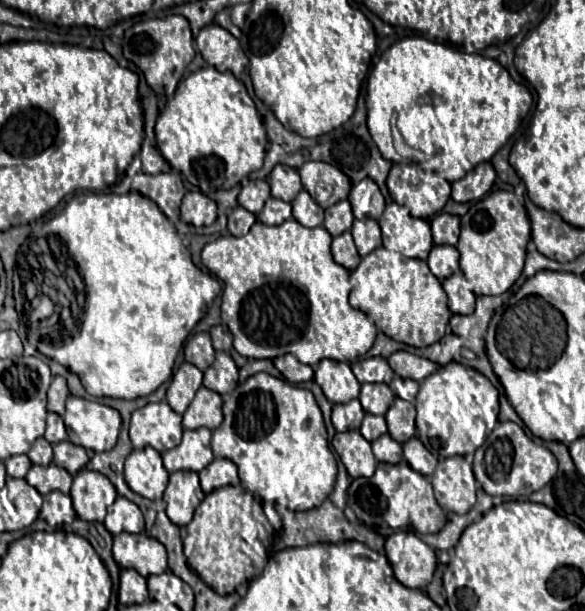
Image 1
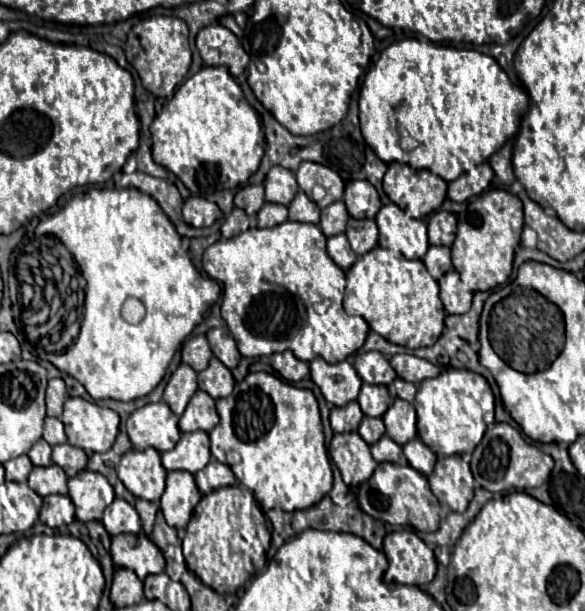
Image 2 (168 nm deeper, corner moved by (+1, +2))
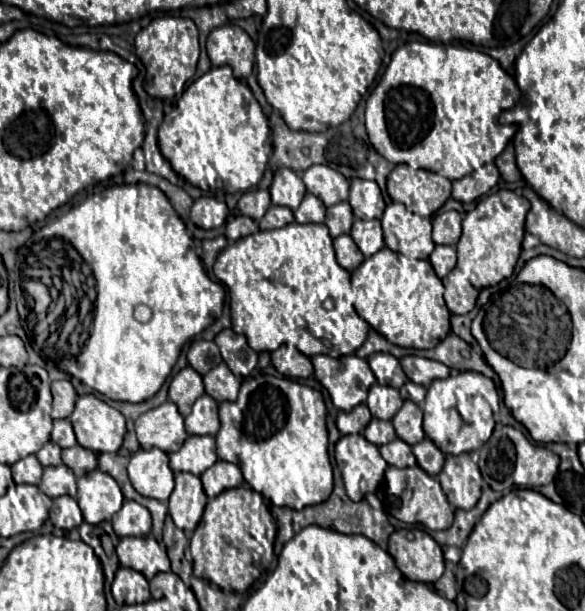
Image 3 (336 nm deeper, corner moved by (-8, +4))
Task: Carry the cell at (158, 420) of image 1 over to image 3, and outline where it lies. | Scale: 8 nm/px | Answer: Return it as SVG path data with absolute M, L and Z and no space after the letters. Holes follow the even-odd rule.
M165 402L135 420L135 432L143 450L159 448L167 454L179 450L187 440L187 430L183 426L183 416L173 402Z

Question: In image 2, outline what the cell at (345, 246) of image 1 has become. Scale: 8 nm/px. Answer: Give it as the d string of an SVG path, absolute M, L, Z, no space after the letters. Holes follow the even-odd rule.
M338 234L338 236L330 236L330 238L328 238L328 256L330 256L344 272L358 260L358 256L354 254L354 250L350 248L350 242L348 242L346 234Z

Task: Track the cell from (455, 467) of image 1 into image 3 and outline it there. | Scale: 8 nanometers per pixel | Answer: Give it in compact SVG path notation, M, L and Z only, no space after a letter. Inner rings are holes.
M469 454L446 455L439 482L447 500L455 508L471 510L481 498L483 478Z

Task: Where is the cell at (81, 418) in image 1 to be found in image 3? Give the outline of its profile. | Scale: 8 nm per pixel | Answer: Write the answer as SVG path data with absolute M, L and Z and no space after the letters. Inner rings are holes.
M87 394L77 398L71 414L79 446L101 452L117 452L125 436L125 418L101 398Z

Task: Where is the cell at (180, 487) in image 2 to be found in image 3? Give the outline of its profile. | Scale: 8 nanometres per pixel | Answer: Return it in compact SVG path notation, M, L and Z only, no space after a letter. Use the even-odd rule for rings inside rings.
M189 472L175 474L175 490L169 498L169 514L177 528L191 534L203 516L207 494L199 476Z

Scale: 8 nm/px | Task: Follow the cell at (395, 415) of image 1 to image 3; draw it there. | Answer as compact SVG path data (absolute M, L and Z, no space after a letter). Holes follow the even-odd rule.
M407 400L403 406L401 406L401 410L393 416L393 426L395 426L395 432L397 432L397 436L403 440L403 442L407 442L409 446L413 446L413 444L417 444L417 442L421 442L423 438L425 438L425 432L423 432L423 412L421 412L421 408L415 404L415 402L411 402L411 400Z

